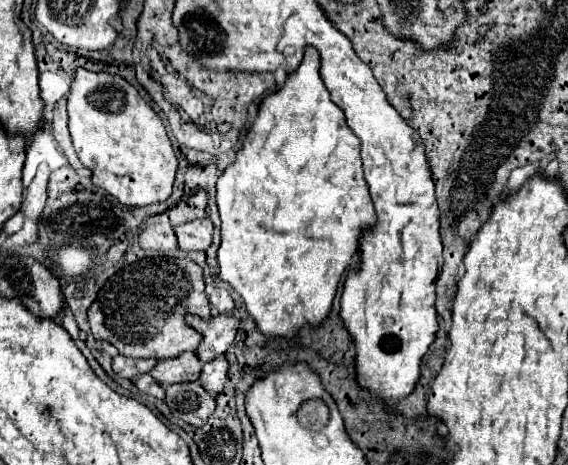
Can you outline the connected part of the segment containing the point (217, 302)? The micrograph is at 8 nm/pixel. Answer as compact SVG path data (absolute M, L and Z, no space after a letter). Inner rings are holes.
M214 288L208 298L210 298L210 308L212 308L212 312L230 314L230 312L234 310L234 300L232 300L230 292L224 290L224 288Z

